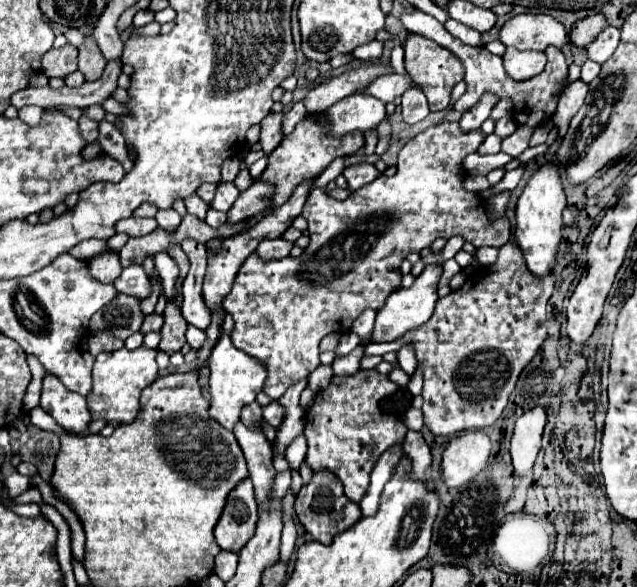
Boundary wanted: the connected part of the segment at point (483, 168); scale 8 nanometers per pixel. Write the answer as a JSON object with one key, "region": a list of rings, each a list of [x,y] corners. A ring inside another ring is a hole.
{"region":[[[472,153],[464,161],[464,171],[468,175],[488,175],[496,167],[504,167],[510,159],[512,157],[506,155],[506,153],[500,153],[500,159],[498,159],[498,155],[478,155],[478,153]]]}

